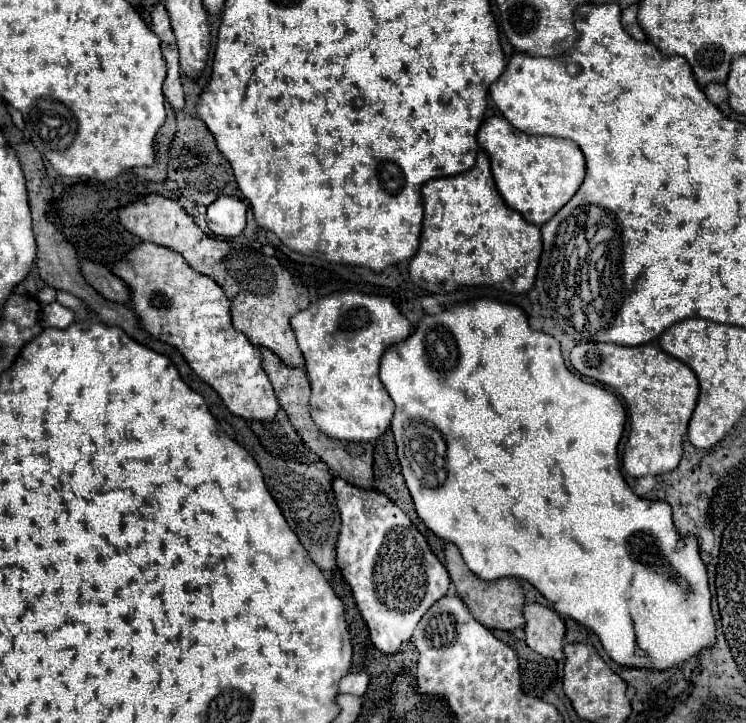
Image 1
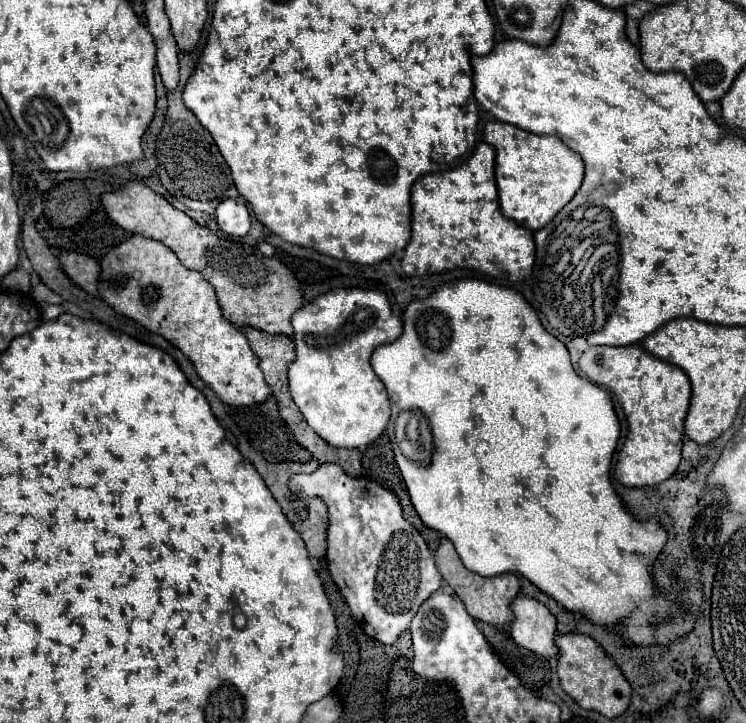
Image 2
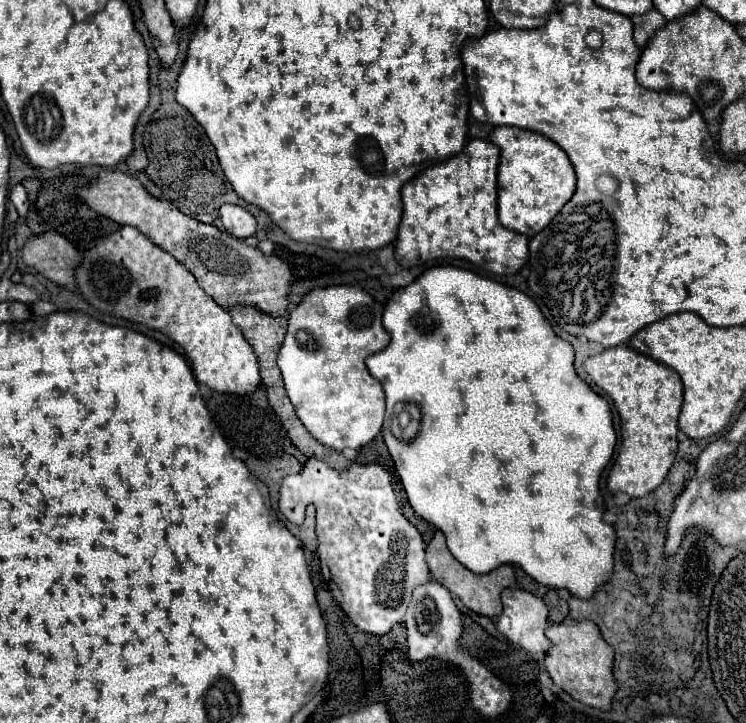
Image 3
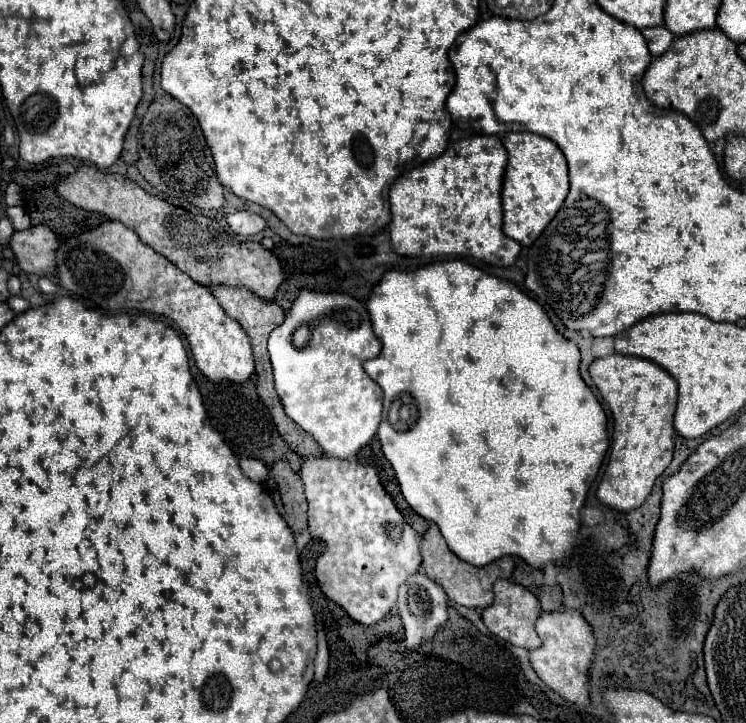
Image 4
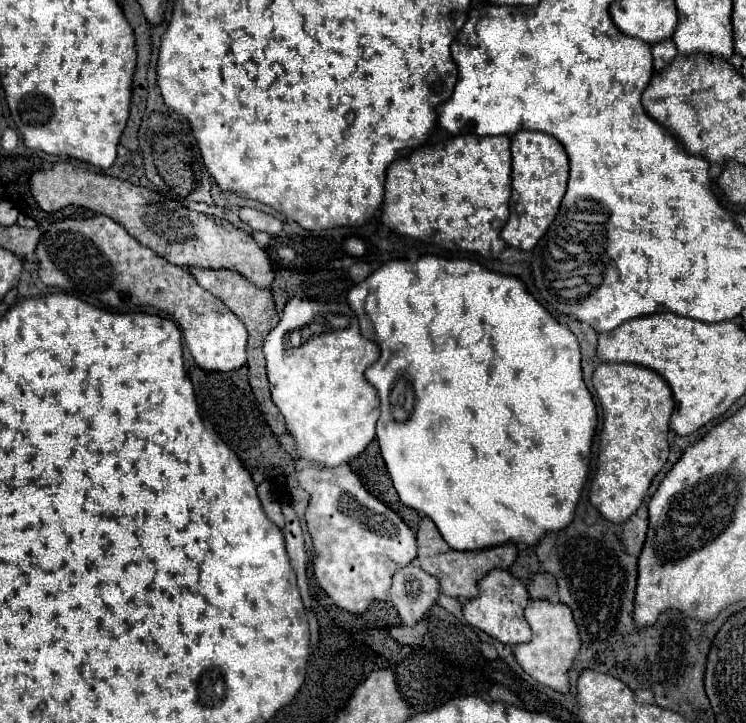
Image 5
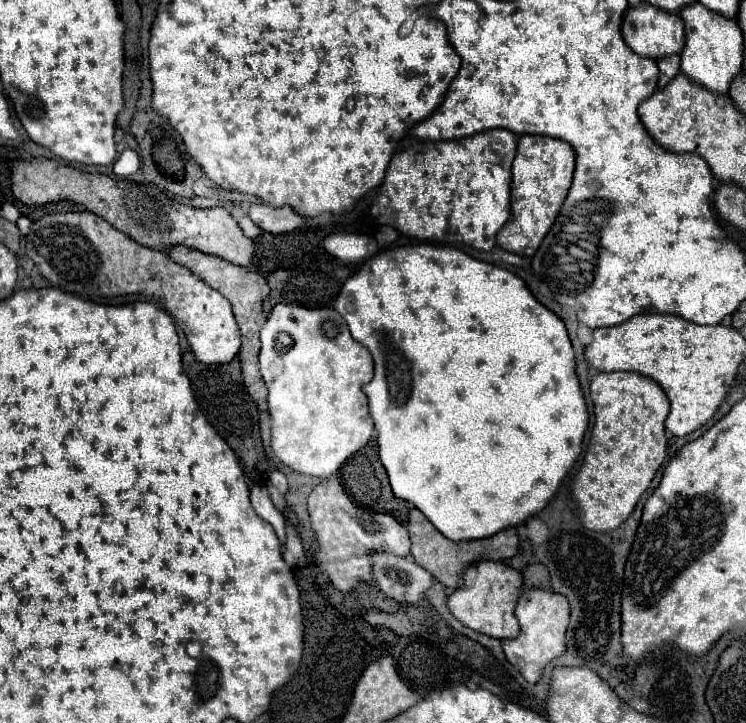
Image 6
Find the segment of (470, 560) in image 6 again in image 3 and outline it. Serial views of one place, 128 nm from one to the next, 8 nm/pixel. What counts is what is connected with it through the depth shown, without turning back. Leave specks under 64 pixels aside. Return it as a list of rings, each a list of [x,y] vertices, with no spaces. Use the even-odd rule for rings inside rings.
[[[436,532],[432,542],[428,544],[426,548],[426,560],[428,560],[428,566],[430,566],[430,572],[432,572],[432,578],[436,582],[440,582],[444,588],[448,588],[452,594],[456,594],[462,604],[480,614],[480,616],[488,616],[488,618],[496,618],[500,612],[502,612],[502,600],[500,600],[500,594],[504,588],[512,588],[516,582],[514,582],[514,568],[510,564],[504,564],[496,570],[492,570],[490,574],[474,574],[470,572],[466,566],[462,566],[448,550],[446,546],[446,538],[442,532]]]

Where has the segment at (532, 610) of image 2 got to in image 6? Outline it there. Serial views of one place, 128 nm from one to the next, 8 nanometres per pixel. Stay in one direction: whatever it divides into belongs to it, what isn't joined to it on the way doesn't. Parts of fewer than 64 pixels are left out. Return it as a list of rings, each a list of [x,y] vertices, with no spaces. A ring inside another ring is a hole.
[[[484,560],[484,562],[470,566],[464,572],[464,586],[454,590],[448,596],[448,608],[468,628],[482,632],[486,636],[498,638],[498,640],[502,640],[502,638],[510,640],[510,638],[516,638],[520,632],[520,624],[514,616],[514,608],[516,608],[516,602],[518,602],[522,590],[524,590],[524,586],[522,586],[520,572],[506,566],[504,562]]]

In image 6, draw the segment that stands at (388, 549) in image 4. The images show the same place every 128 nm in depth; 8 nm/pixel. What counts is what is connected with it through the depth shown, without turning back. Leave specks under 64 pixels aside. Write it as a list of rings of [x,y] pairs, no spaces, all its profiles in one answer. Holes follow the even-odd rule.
[[[334,476],[330,480],[322,480],[312,494],[308,496],[308,514],[310,514],[310,522],[312,522],[312,530],[316,534],[318,540],[318,550],[314,554],[316,558],[316,566],[328,576],[330,584],[340,590],[342,594],[350,594],[360,582],[372,584],[374,582],[374,574],[372,574],[372,560],[370,554],[374,552],[390,552],[394,556],[408,556],[410,554],[410,536],[408,530],[390,514],[384,512],[372,512],[362,508],[360,504],[356,504],[344,490],[344,486],[340,484],[340,478]]]

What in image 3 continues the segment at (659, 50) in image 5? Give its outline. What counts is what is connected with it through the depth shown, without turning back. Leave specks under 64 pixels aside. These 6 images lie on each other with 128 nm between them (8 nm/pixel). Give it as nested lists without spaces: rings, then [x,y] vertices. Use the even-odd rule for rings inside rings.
[[[656,10],[646,12],[644,16],[632,16],[630,20],[632,20],[632,24],[634,24],[634,42],[636,42],[640,48],[644,48],[646,42],[650,40],[650,36],[652,36],[658,28],[662,28],[662,26],[666,24],[664,16],[660,16],[660,12],[656,12]]]

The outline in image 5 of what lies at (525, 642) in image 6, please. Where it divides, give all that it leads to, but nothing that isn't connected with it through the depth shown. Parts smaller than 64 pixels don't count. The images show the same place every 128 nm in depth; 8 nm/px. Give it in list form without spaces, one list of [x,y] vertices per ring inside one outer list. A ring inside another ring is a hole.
[[[534,600],[526,608],[526,622],[530,624],[534,638],[528,644],[514,646],[516,660],[528,672],[534,680],[540,684],[558,690],[562,694],[570,692],[570,678],[568,672],[572,668],[572,662],[576,658],[576,652],[580,650],[580,634],[572,616],[572,610],[566,604],[552,604],[548,600]]]

